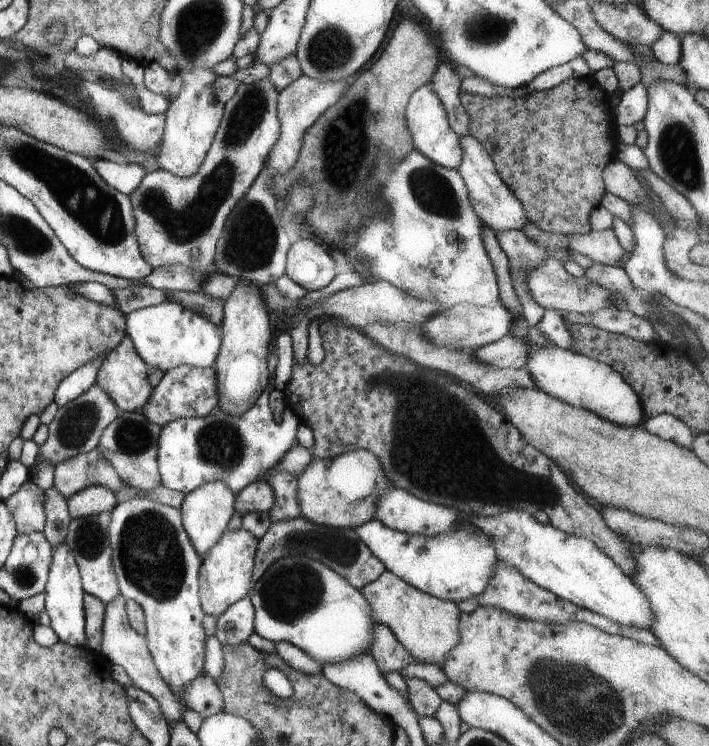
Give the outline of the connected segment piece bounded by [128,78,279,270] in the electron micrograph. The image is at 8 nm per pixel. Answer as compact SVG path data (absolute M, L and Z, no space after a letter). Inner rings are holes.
M268 78L253 84L239 83L235 94L224 102L223 118L197 172L179 178L166 170L155 169L145 173L129 194L137 246L151 270L173 264L205 268L213 261L215 244L229 212L247 192L279 138L277 94Z

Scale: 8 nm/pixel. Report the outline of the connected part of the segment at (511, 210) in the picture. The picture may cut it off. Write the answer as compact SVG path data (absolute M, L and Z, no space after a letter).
M471 135L459 137L459 148L461 148L462 159L456 171L459 172L459 176L467 188L467 198L471 202L473 212L479 216L479 220L494 231L523 228L528 223L527 214L521 208L521 202L515 198L515 194L499 178L485 148Z

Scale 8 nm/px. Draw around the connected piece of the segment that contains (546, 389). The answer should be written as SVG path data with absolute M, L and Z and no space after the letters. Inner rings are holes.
M548 345L539 348L531 346L524 367L533 378L535 389L551 398L567 402L569 406L589 410L617 426L637 426L645 419L637 394L611 366L571 352L569 349Z

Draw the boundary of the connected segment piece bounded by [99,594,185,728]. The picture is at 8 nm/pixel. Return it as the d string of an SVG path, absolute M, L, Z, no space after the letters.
M121 594L115 596L111 602L105 604L103 614L103 622L101 622L101 646L99 653L103 655L110 664L119 664L125 670L127 676L131 679L132 685L148 692L159 704L159 710L163 712L168 728L171 728L177 720L180 720L185 706L181 700L177 700L176 694L171 694L169 686L163 682L163 678L159 676L157 667L151 658L151 653L147 648L147 638L145 635L135 632L126 616L124 604L126 598Z

